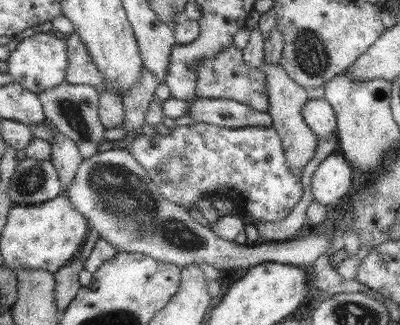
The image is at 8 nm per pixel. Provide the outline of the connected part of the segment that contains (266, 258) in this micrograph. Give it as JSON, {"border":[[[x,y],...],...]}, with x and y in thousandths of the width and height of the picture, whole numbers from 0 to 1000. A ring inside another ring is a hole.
{"border":[[[278,455],[205,489],[178,557],[165,563],[160,600],[220,680],[223,705],[238,705],[245,729],[273,745],[295,778],[378,788],[405,809],[435,812],[448,828],[513,809],[563,840],[603,825],[623,831],[663,806],[775,822],[793,791],[818,772],[830,732],[828,708],[815,708],[800,723],[780,711],[770,726],[735,729],[708,745],[613,754],[563,742],[488,680],[443,625],[408,612],[395,575],[318,455]]]}

